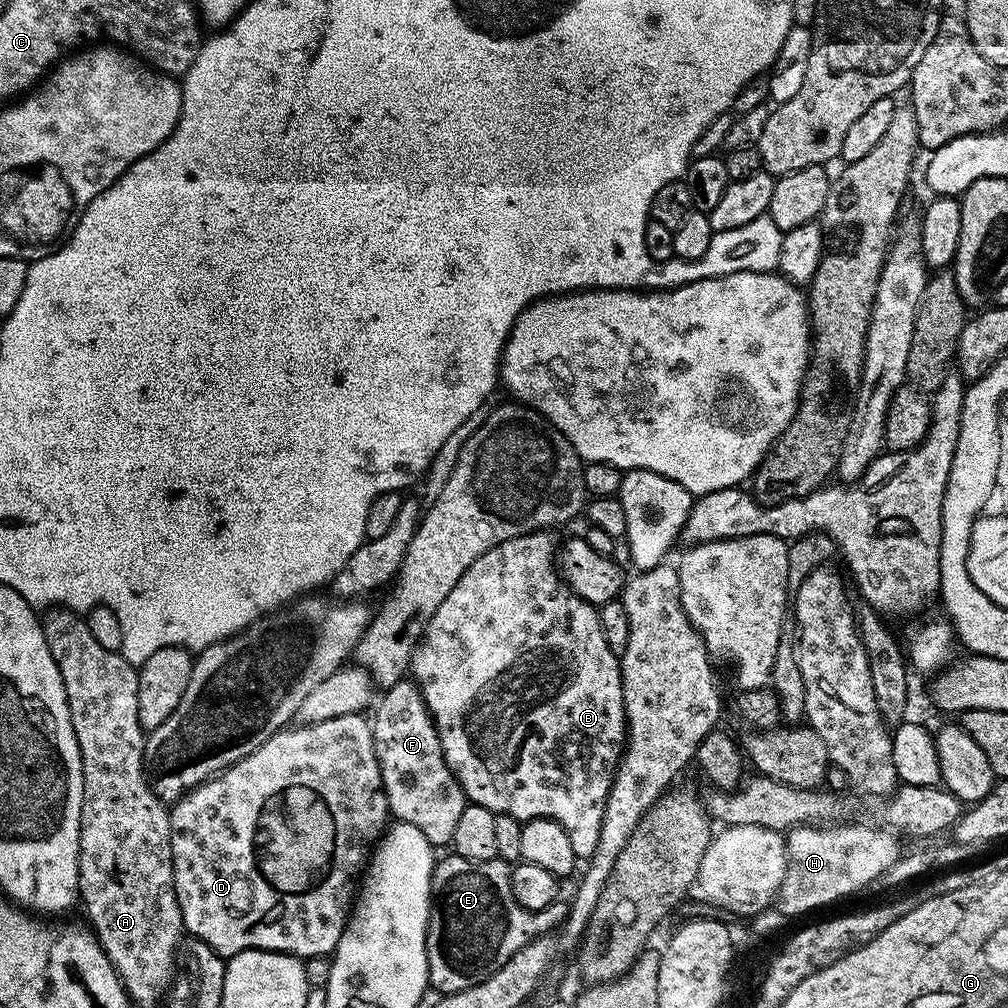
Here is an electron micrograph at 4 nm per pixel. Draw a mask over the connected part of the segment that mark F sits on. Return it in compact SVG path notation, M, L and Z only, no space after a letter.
M411 678L398 681L394 686L387 688L381 696L384 697L376 708L376 720L371 721L371 726L374 750L380 763L380 777L388 799L388 811L399 823L418 826L418 830L426 834L426 838L433 846L451 845L454 829L458 827L458 818L462 815L466 797L442 754L442 742L438 738L432 713L426 706L419 686Z

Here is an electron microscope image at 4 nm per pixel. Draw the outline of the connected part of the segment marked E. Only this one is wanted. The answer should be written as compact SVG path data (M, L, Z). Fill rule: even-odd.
M449 854L445 860L437 859L432 869L432 895L438 898L428 914L428 983L436 992L447 994L466 990L494 974L503 964L510 962L518 950L540 936L555 933L564 924L569 905L557 902L537 912L523 908L514 898L512 868L505 860L467 860Z

